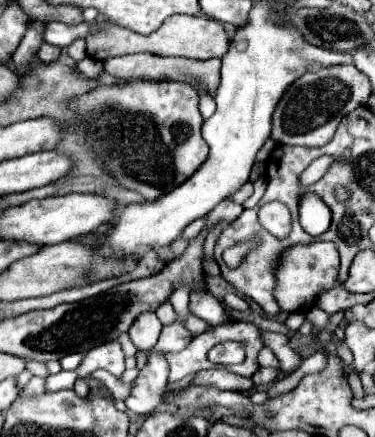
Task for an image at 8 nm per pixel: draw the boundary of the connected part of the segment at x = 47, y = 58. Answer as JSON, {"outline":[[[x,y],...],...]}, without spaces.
{"outline":[[[42,46],[40,48],[40,52],[38,52],[38,58],[42,60],[42,62],[56,62],[56,58],[60,56],[60,48],[56,48],[56,46]]]}

